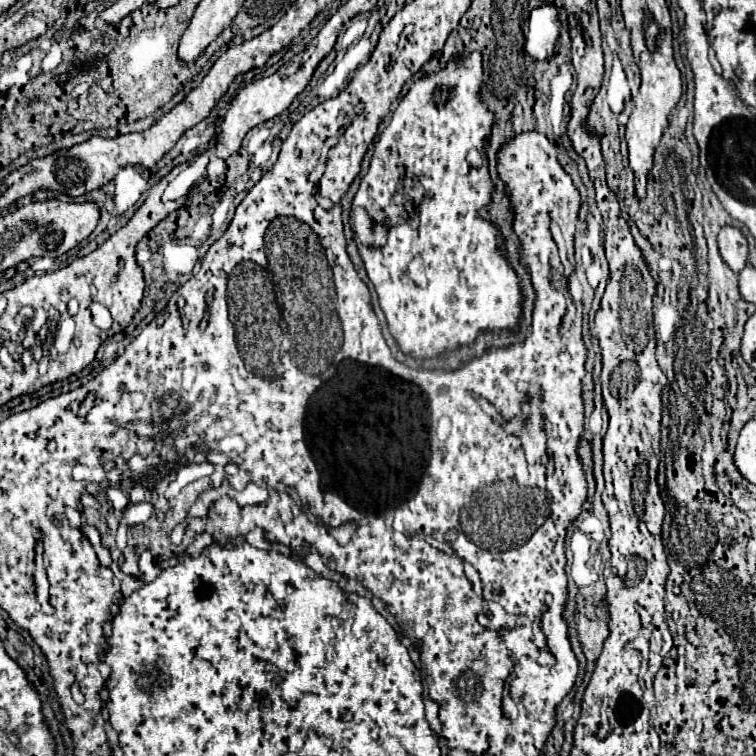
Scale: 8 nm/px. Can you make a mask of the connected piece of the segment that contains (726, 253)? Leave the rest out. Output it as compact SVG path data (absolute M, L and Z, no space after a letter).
M724 226L718 234L718 246L724 262L734 270L740 272L746 262L748 262L748 240L746 236L734 228L734 226Z

